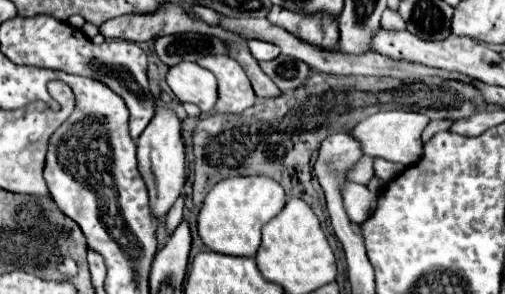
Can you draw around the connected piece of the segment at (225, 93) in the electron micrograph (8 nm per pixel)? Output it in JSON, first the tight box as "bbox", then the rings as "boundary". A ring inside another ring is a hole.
{"bbox":[198,56,256,114],"boundary":[[[204,56],[198,64],[218,78],[218,114],[240,114],[254,106],[256,94],[242,66],[230,56]]]}

